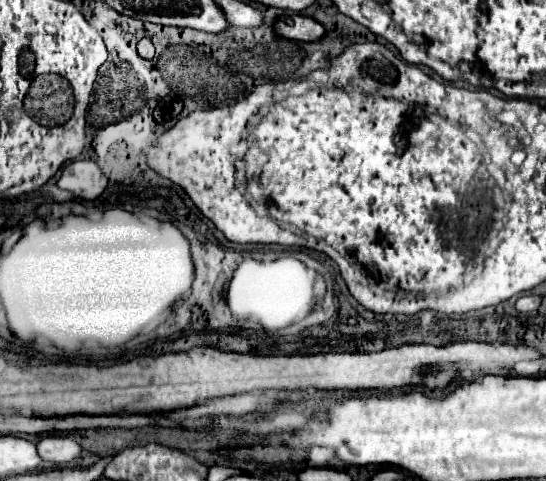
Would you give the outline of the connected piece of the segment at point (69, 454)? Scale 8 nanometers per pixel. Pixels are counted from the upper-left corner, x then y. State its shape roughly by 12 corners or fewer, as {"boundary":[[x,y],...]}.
{"boundary":[[44,437],[36,449],[44,461],[66,465],[82,447],[70,437]]}

